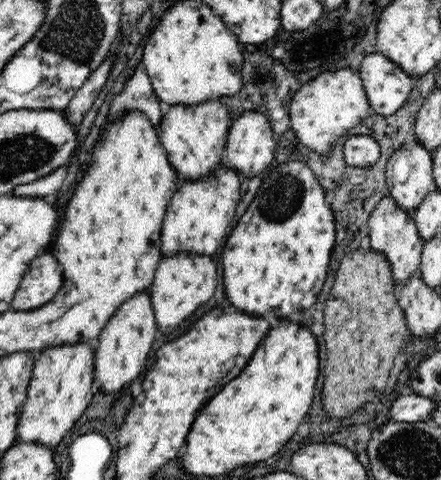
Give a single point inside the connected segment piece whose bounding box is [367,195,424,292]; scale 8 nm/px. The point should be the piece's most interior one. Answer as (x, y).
(391, 231)

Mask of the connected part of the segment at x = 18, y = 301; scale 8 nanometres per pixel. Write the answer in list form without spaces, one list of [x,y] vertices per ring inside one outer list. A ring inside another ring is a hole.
[[[52,254],[38,255],[26,268],[26,274],[15,292],[11,310],[31,311],[54,298],[62,288],[62,266]]]

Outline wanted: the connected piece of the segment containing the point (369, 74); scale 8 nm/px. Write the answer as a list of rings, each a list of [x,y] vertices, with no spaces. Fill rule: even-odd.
[[[380,52],[362,60],[358,75],[362,79],[372,115],[394,115],[398,108],[404,106],[412,90],[412,77]]]

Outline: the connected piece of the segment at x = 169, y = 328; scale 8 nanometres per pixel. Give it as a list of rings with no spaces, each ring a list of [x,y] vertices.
[[[178,253],[162,257],[158,263],[153,284],[149,288],[157,329],[162,334],[174,332],[201,307],[218,286],[218,270],[212,256],[196,253]]]

